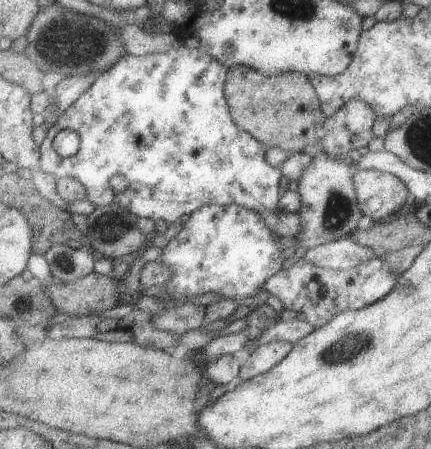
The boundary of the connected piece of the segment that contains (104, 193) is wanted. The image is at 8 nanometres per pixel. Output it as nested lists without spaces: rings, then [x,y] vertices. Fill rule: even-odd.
[[[182,46],[180,48],[172,48],[168,52],[157,52],[156,54],[147,54],[142,56],[129,55],[125,56],[119,61],[119,64],[113,66],[104,73],[101,73],[95,84],[83,92],[81,98],[61,116],[57,124],[49,128],[48,133],[41,143],[43,146],[43,170],[55,174],[59,179],[61,177],[71,177],[77,178],[79,182],[82,182],[87,189],[88,200],[95,204],[96,207],[103,205],[119,204],[123,206],[124,209],[129,210],[132,216],[145,217],[150,219],[164,220],[167,223],[177,222],[180,220],[183,214],[193,214],[196,210],[203,208],[205,205],[230,205],[230,204],[240,204],[241,206],[246,206],[249,210],[255,210],[259,214],[263,214],[263,220],[269,224],[271,230],[279,236],[293,236],[297,237],[301,234],[303,230],[303,223],[301,222],[300,213],[284,214],[281,210],[281,199],[279,198],[279,184],[283,180],[282,167],[275,168],[267,162],[267,149],[266,143],[261,142],[259,139],[255,138],[249,131],[243,129],[238,123],[234,121],[234,115],[230,109],[230,102],[226,97],[226,83],[230,77],[230,70],[219,60],[218,58],[213,58],[210,51],[205,50],[198,46],[196,48],[191,48],[187,46]],[[63,130],[73,130],[81,136],[81,150],[74,154],[73,156],[59,156],[59,152],[55,150],[53,146],[53,140],[57,138],[59,132]],[[117,174],[123,174],[127,180],[129,180],[129,188],[119,194],[111,188],[111,178],[117,176]]]

